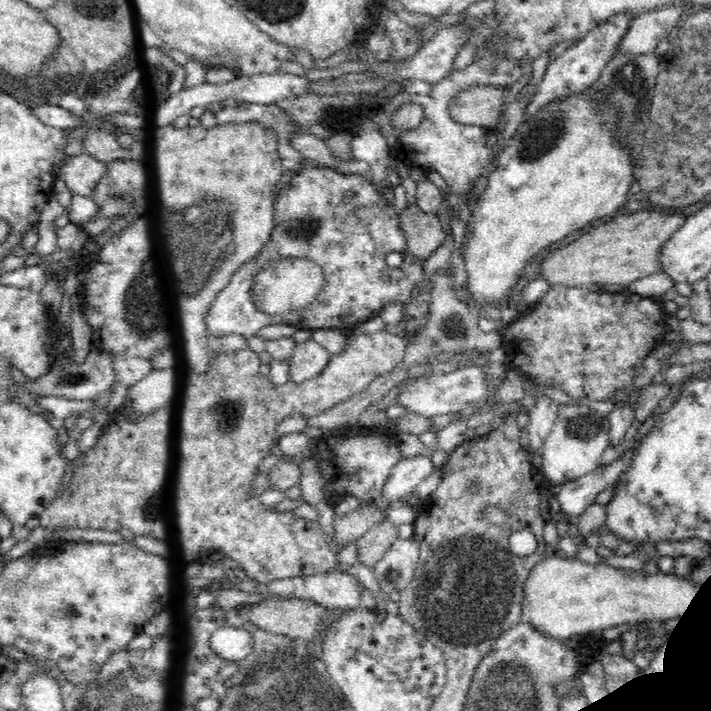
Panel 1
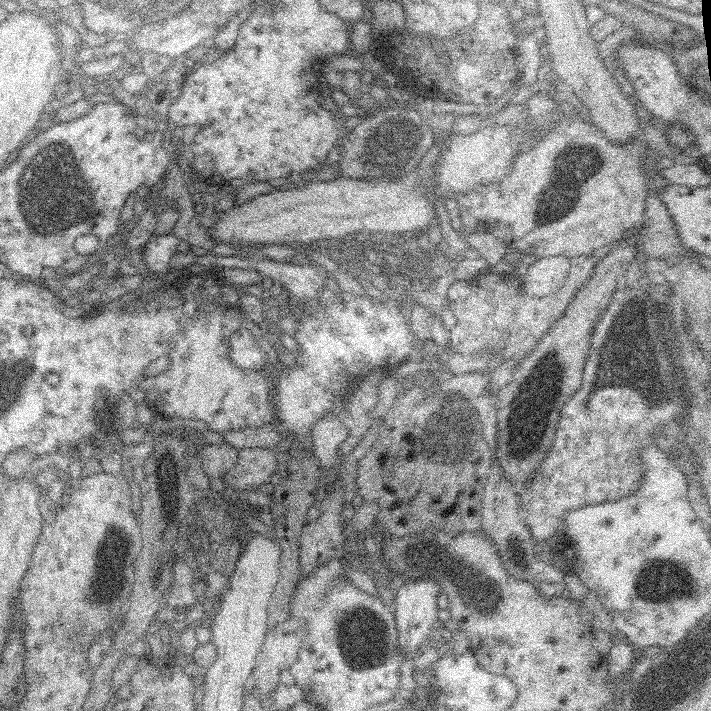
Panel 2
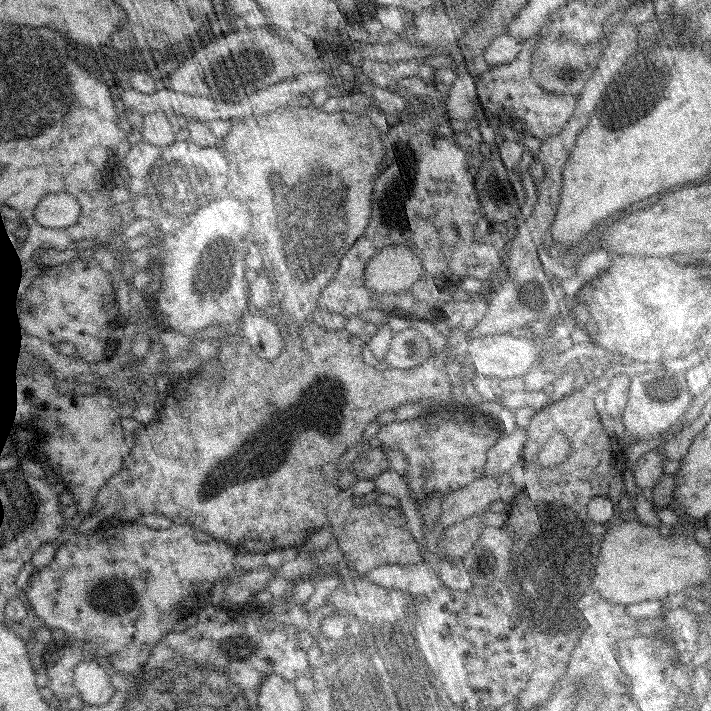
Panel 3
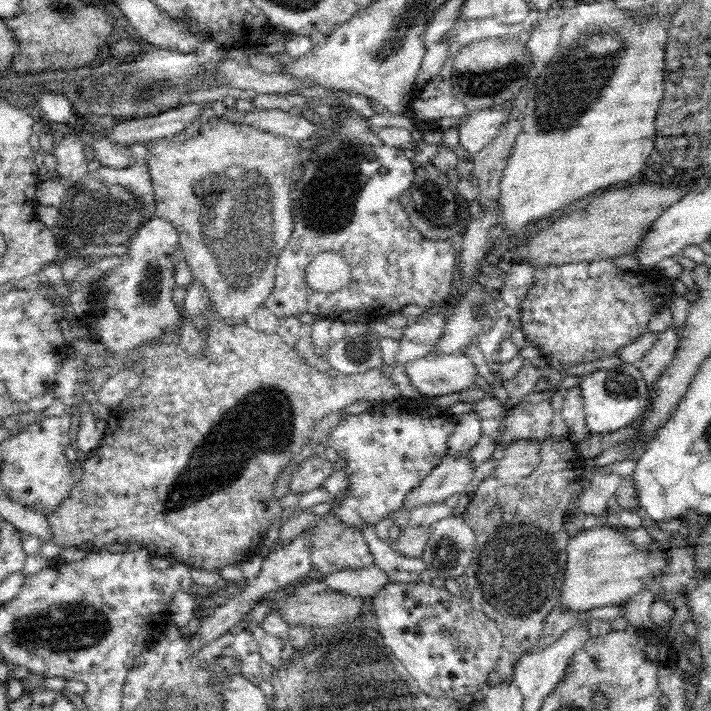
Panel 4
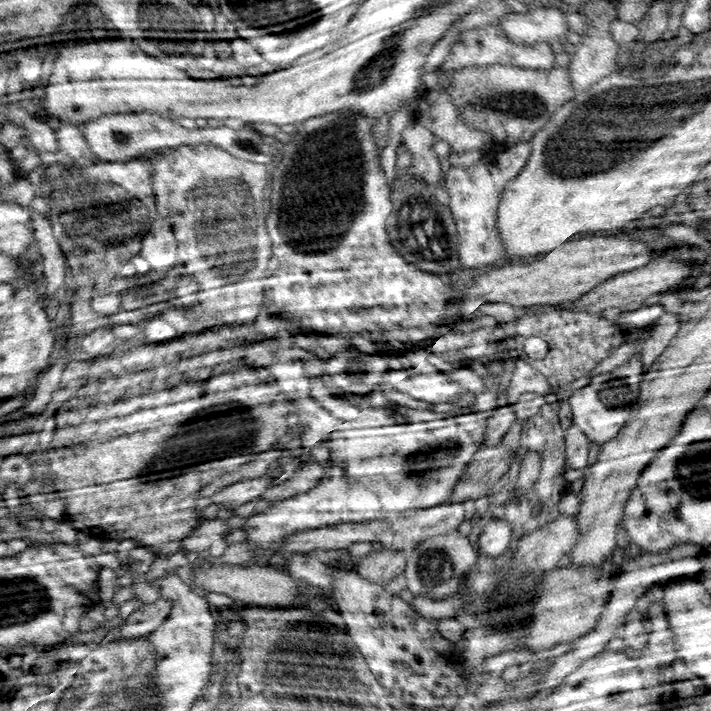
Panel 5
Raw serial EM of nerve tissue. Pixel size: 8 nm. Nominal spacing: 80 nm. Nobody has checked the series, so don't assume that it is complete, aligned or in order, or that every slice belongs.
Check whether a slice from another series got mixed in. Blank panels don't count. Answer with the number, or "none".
2

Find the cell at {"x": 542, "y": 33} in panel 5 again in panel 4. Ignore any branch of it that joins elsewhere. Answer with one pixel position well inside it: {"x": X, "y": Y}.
{"x": 495, "y": 1}

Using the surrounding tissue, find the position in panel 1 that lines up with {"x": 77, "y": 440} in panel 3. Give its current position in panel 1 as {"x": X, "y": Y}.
{"x": 15, "y": 459}

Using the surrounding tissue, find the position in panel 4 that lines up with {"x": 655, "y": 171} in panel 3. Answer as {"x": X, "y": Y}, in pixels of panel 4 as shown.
{"x": 588, "y": 174}

